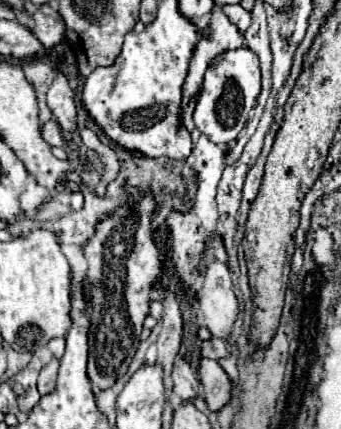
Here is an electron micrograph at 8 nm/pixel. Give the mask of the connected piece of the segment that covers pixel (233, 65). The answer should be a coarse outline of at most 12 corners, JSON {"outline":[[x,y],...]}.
{"outline":[[251,49],[217,55],[193,115],[209,141],[227,145],[261,91]]}

